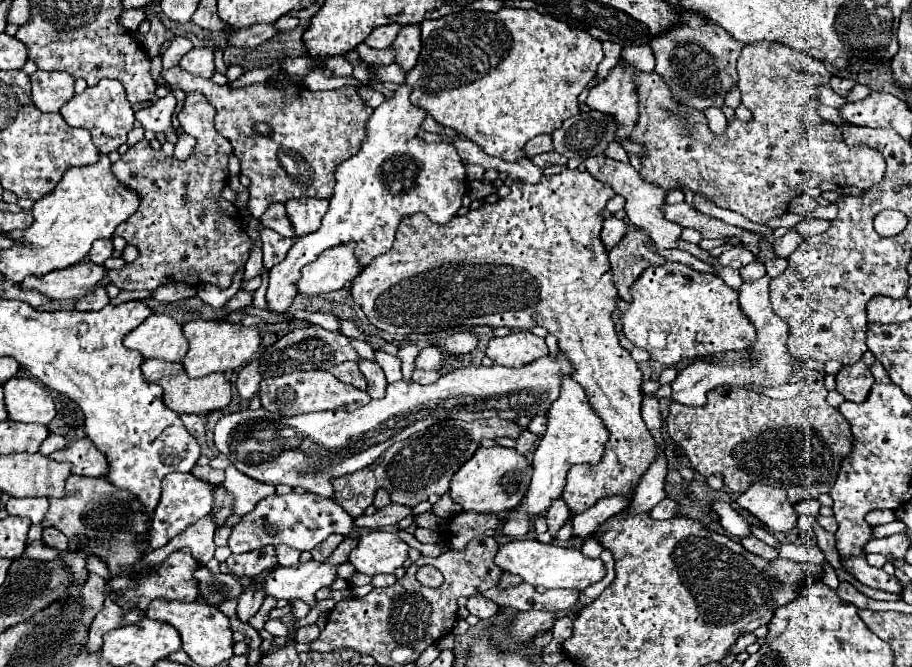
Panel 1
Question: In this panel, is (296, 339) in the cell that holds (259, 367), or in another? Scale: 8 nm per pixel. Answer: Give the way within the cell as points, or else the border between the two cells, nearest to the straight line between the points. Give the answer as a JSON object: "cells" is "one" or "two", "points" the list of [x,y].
{"cells":"one","points":[[275,348]]}

